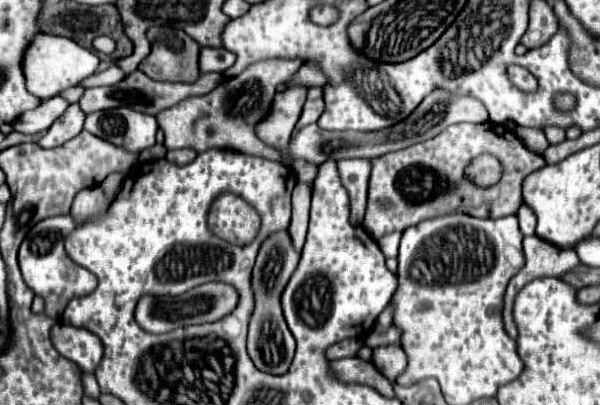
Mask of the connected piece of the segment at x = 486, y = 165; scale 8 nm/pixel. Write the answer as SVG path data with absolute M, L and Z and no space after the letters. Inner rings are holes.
M491 156L475 158L475 162L471 162L471 166L467 168L467 176L477 180L481 186L491 186L499 182L499 174L501 174L499 160Z

